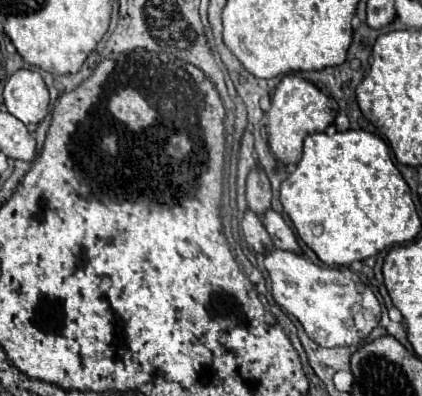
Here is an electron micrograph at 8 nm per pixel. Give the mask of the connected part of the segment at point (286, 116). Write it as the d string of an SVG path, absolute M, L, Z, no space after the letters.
M286 75L274 95L272 95L272 105L266 113L266 133L268 133L268 145L274 153L274 157L282 163L298 163L302 157L302 143L304 137L316 131L326 131L326 127L334 121L336 117L336 103L332 97L324 95L314 83L296 77L296 75Z

